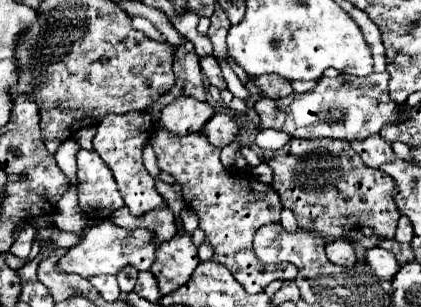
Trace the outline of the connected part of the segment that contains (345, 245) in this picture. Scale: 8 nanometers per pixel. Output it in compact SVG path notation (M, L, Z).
M338 238L326 246L328 260L338 266L354 266L356 264L356 250L348 238Z

